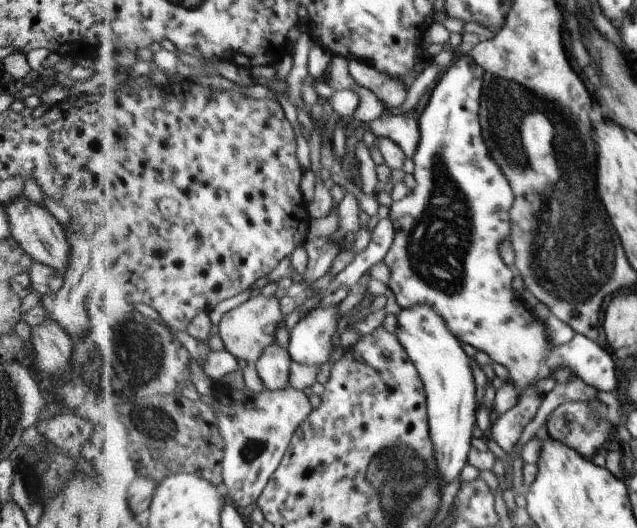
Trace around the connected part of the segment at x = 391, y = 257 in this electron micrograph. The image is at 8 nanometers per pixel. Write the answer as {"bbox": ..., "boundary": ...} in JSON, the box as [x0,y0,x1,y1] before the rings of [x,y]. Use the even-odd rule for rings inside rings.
{"bbox":[384,34,620,455],"boundary":[[[464,34],[457,47],[459,57],[454,59],[454,63],[446,69],[439,81],[428,90],[427,106],[419,117],[421,140],[412,157],[417,185],[406,197],[390,206],[390,219],[394,222],[396,237],[384,262],[391,269],[389,287],[396,295],[399,308],[412,308],[418,304],[432,305],[445,317],[450,329],[461,341],[483,351],[494,362],[509,369],[511,380],[517,387],[518,403],[506,413],[493,414],[492,427],[487,435],[508,455],[512,455],[516,449],[514,445],[521,440],[524,429],[540,411],[543,395],[534,389],[540,379],[552,377],[555,369],[568,366],[575,371],[576,377],[587,384],[600,391],[615,394],[620,385],[616,375],[619,363],[592,338],[582,334],[575,334],[565,344],[550,347],[543,321],[522,304],[521,296],[514,293],[514,273],[500,255],[502,241],[510,237],[510,209],[514,203],[514,193],[482,137],[484,126],[480,123],[480,99],[484,87],[484,69],[471,56],[471,51],[479,43],[480,37],[477,34]]]}

